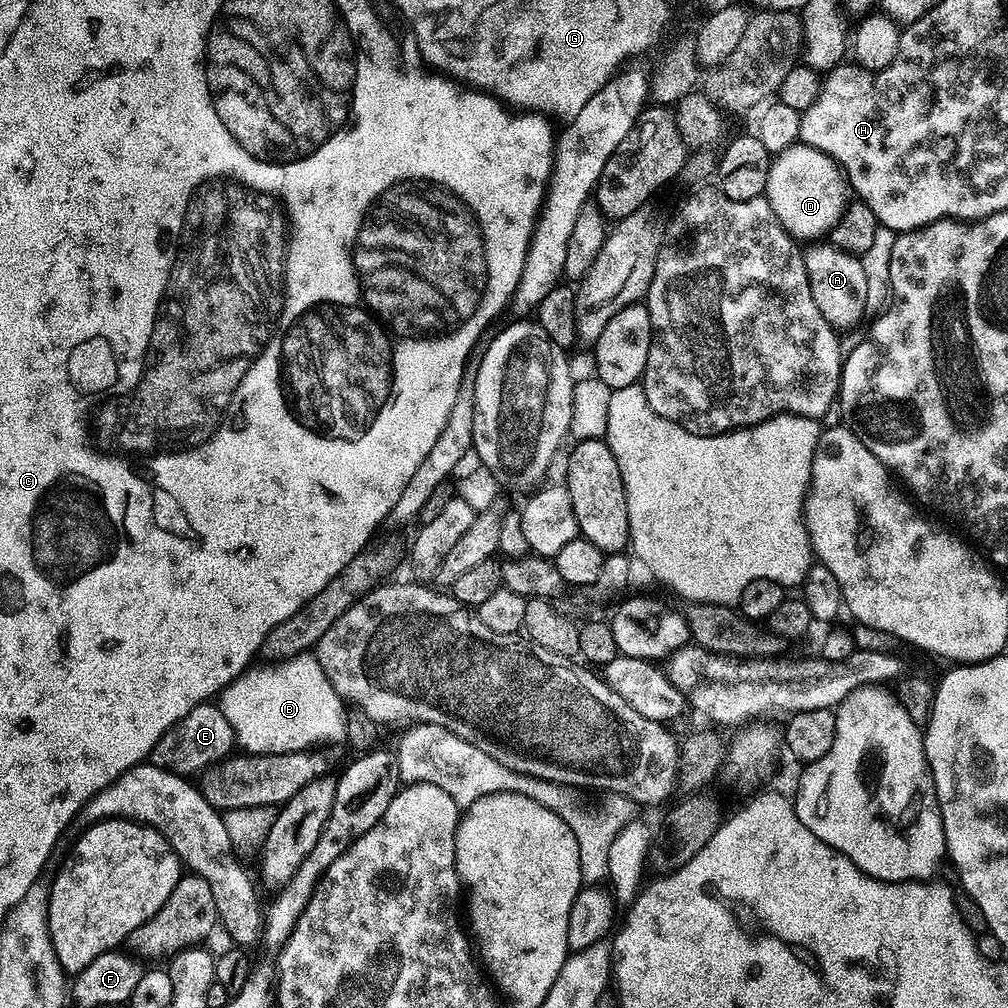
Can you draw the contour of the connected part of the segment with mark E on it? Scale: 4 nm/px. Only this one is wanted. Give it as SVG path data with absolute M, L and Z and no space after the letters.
M205 702L194 706L194 710L186 714L186 718L170 726L170 730L166 730L162 738L158 738L150 762L162 770L173 772L176 776L196 778L213 765L231 757L236 747L236 735L230 722L226 722L222 710L215 703Z

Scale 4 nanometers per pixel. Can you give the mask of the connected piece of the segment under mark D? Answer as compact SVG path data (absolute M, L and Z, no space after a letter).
M798 142L773 159L764 196L778 222L793 238L800 242L816 242L831 233L850 202L850 189L844 173L829 156Z

